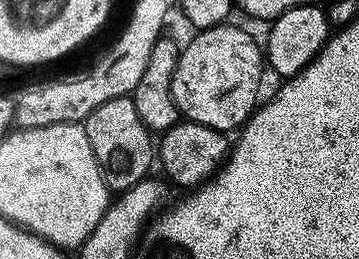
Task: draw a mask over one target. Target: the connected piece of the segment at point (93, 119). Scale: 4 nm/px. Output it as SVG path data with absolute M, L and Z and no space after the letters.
M134 96L109 99L97 107L82 122L83 130L89 135L89 147L93 147L93 155L103 172L103 178L108 190L122 191L133 187L144 180L151 169L151 161L156 160L157 145L151 141L148 122L141 115L137 115Z

